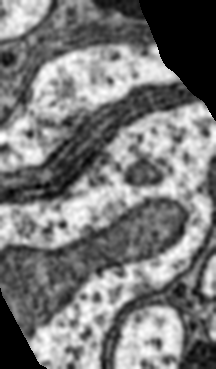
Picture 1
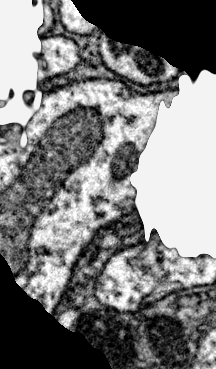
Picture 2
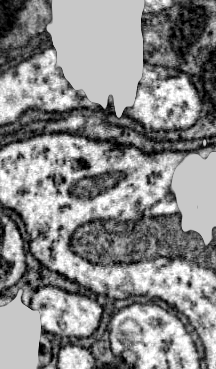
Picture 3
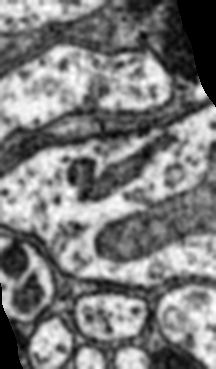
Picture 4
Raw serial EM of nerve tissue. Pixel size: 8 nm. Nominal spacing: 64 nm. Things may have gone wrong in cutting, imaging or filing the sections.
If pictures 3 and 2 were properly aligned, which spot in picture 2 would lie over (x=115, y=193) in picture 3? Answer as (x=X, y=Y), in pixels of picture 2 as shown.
(x=97, y=184)

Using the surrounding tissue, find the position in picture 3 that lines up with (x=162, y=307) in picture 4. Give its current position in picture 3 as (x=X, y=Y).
(x=122, y=317)

